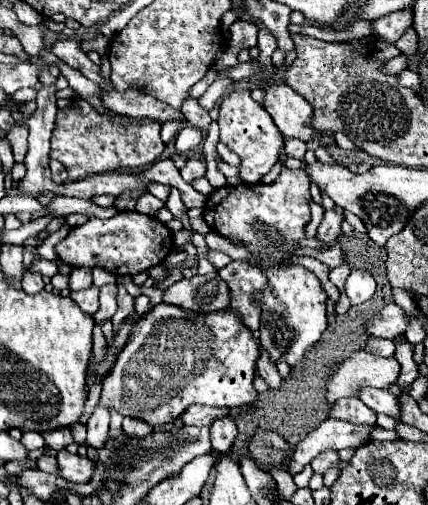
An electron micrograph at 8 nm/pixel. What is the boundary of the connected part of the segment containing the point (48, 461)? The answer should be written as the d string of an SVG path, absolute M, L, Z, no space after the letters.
M41 456L37 460L37 464L39 464L39 470L43 470L43 472L59 474L59 464L57 464L57 458L55 456Z

